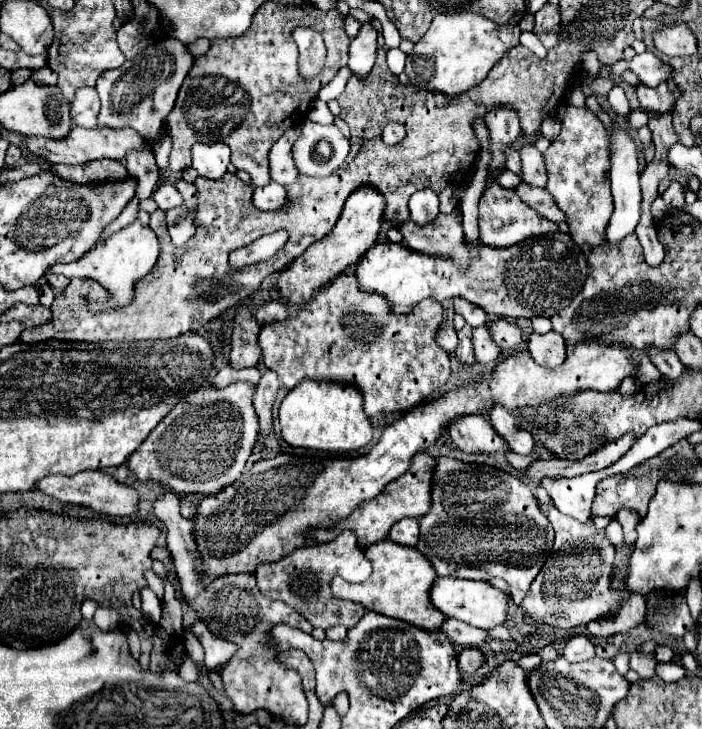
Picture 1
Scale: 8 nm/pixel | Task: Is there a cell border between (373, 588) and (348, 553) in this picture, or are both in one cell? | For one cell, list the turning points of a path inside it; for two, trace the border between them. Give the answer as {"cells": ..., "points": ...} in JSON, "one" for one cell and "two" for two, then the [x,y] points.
{"cells":"two","points":[[363,547],[364,555],[371,561],[373,567],[372,574],[368,577],[368,580],[356,583],[342,579],[340,576],[333,579]]}

